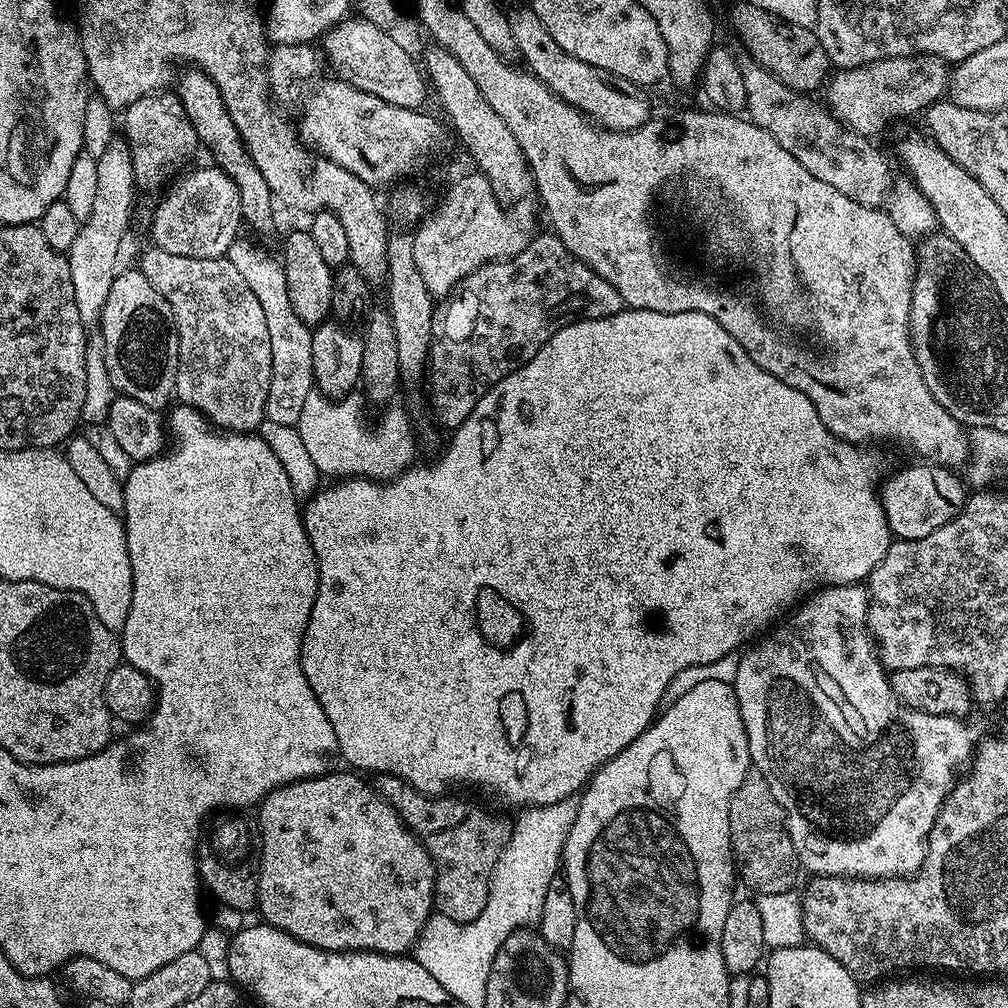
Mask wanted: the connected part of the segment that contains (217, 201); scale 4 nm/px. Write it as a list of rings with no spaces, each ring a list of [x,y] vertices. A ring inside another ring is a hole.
[[[215,166],[200,168],[184,176],[163,193],[164,201],[152,216],[152,241],[155,247],[182,258],[224,258],[241,235],[242,221],[238,186]]]

